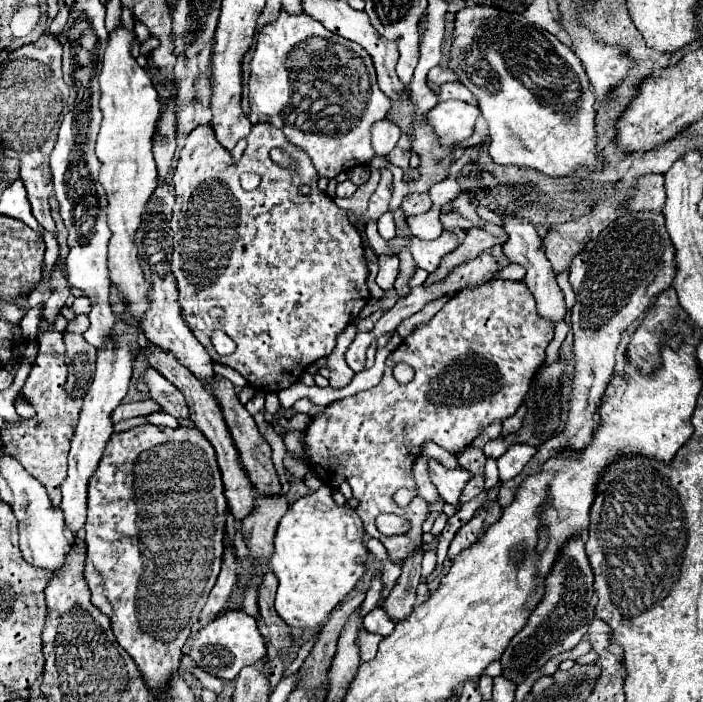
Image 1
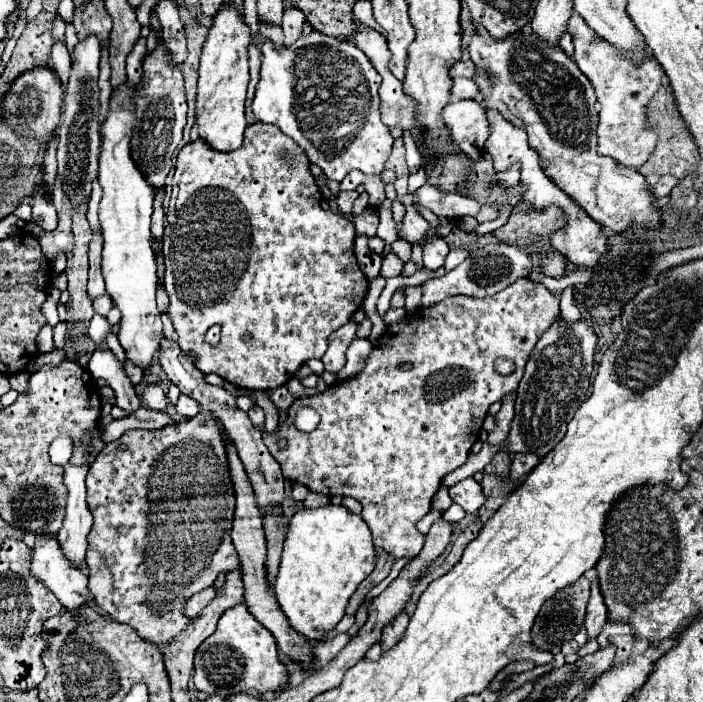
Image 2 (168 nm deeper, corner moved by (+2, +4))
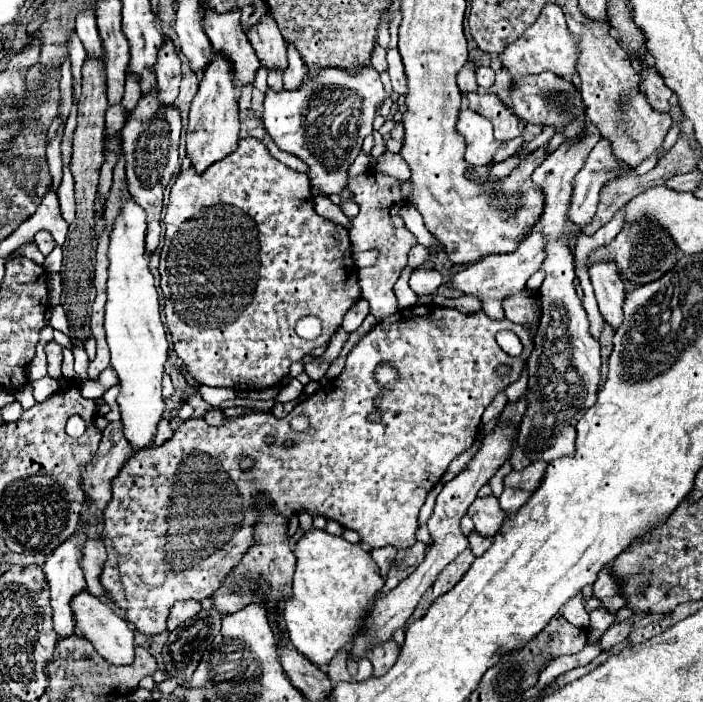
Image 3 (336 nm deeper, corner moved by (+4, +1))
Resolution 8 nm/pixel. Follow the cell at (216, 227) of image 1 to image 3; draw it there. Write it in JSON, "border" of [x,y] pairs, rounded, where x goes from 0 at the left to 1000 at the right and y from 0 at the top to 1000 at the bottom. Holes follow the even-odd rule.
{"border":[[[351,195],[340,201],[340,209],[334,218],[326,224],[309,229],[292,246],[280,246],[275,238],[266,238],[255,246],[249,264],[243,266],[243,281],[235,303],[235,343],[229,352],[229,375],[226,375],[226,389],[229,389],[229,412],[235,420],[235,452],[238,452],[238,466],[243,477],[246,497],[252,509],[260,514],[263,528],[283,546],[283,548],[297,548],[297,551],[329,551],[329,554],[343,554],[343,557],[368,557],[380,551],[394,551],[403,537],[411,534],[411,523],[420,514],[428,514],[437,503],[442,503],[448,494],[465,491],[471,477],[485,466],[491,446],[514,426],[514,409],[508,397],[508,377],[502,372],[502,355],[496,349],[496,335],[494,326],[459,312],[448,303],[445,298],[445,275],[440,264],[440,252],[431,246],[422,246],[394,226],[383,221],[383,212],[374,201],[363,195]],[[448,449],[459,460],[459,474],[445,483],[428,483],[420,474],[420,463],[428,452]]]}

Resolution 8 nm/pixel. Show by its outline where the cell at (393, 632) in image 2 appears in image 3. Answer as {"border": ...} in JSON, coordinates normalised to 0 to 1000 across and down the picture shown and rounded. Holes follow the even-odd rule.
{"border":[[[559,910],[539,916],[525,933],[525,939],[531,944],[531,962],[550,959],[559,950],[559,944],[565,942],[565,936],[568,936],[568,919]]]}

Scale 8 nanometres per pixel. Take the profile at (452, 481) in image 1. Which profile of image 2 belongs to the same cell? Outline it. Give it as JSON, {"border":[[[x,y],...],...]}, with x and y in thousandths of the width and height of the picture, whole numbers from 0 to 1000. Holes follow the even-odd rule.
{"border":[[[664,681],[647,692],[639,695],[639,707],[644,709],[644,715],[650,715],[653,721],[659,721],[659,726],[664,732],[676,732],[687,724],[690,718],[690,704],[684,698],[684,689],[679,689],[673,681]]]}

